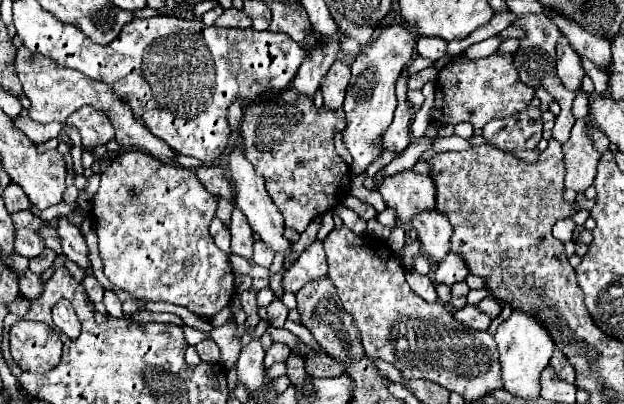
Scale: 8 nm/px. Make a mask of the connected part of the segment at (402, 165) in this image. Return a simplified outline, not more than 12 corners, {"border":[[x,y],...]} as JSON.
{"border":[[421,138],[403,150],[385,170],[375,176],[375,190],[381,178],[411,170],[437,138]]}

